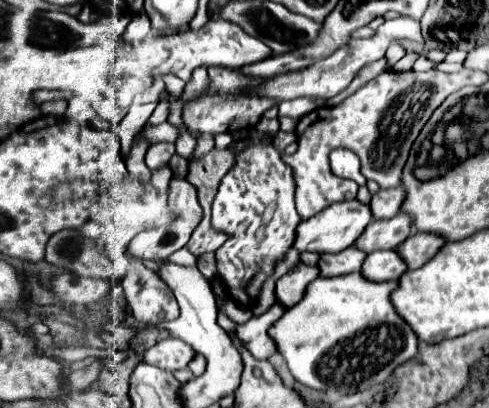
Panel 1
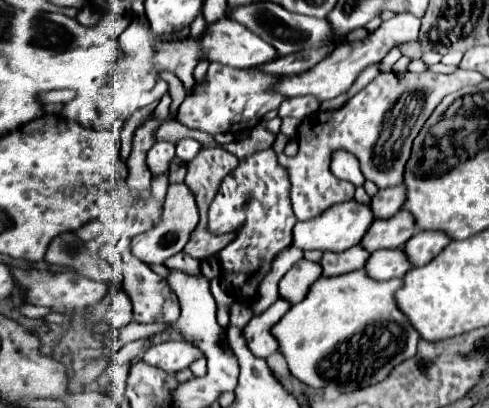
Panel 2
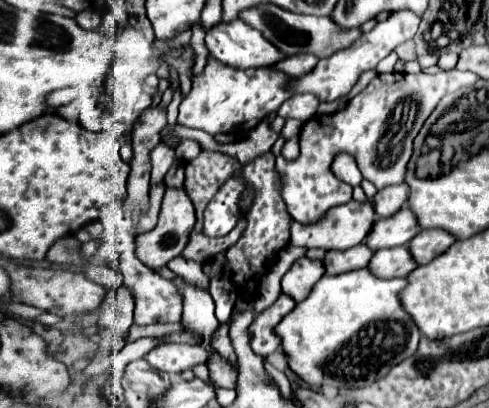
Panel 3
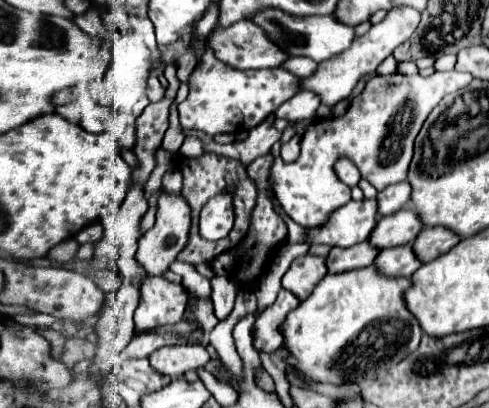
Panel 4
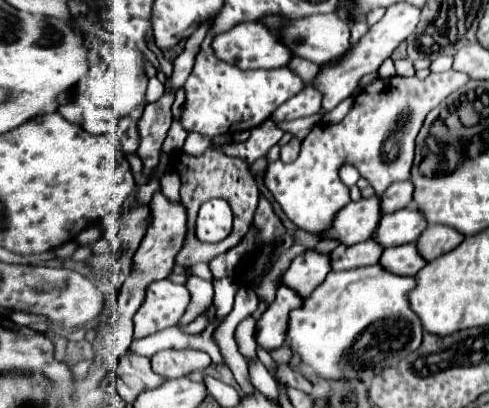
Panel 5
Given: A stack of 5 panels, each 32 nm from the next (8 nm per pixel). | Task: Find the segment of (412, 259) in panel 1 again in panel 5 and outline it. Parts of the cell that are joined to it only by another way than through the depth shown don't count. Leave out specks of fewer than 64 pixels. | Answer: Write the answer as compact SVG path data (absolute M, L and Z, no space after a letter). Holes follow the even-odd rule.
M430 224L416 240L416 246L418 246L418 252L424 256L424 260L430 262L430 260L436 260L438 256L450 252L452 248L456 248L462 240L464 240L464 236L460 232L456 232L454 228Z

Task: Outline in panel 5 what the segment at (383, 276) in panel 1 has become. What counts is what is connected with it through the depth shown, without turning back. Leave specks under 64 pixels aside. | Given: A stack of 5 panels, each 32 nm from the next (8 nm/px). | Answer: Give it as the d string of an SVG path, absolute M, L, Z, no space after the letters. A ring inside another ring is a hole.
M402 244L394 248L386 248L378 260L378 264L392 274L398 276L414 276L426 262L416 252L416 244Z

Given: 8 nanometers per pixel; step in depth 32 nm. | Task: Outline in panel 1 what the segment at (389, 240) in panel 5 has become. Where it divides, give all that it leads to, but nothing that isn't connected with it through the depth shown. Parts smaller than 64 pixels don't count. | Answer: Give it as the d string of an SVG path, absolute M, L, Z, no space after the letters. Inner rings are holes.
M404 212L390 220L374 220L372 224L368 224L360 240L356 240L354 248L364 250L366 254L374 250L394 250L410 234L410 228L412 220Z

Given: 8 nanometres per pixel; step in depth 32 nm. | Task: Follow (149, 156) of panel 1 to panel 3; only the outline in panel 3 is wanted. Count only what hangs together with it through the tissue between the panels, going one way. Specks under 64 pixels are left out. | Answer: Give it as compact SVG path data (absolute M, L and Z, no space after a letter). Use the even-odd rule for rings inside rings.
M160 142L160 146L156 146L156 150L150 152L150 164L152 164L152 184L160 182L162 176L168 172L170 164L176 159L174 148L167 146L164 142Z

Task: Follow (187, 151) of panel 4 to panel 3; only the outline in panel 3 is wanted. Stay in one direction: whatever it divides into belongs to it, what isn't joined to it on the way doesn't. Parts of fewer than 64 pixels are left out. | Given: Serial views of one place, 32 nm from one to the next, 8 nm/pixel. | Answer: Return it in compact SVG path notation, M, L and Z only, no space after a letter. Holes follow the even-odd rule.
M185 140L176 146L176 156L178 156L180 160L192 160L192 158L196 158L196 156L200 154L200 150L202 150L202 148L200 148L198 142Z

